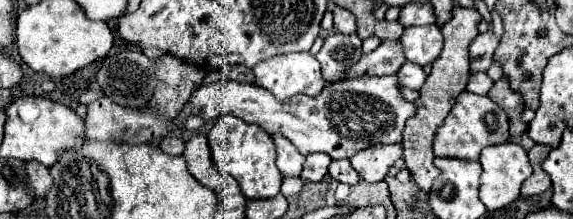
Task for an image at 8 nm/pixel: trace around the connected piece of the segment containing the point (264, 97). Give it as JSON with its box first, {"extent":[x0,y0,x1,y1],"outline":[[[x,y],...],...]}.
{"extent":[189,75,417,159],"outline":[[[363,75],[345,79],[327,85],[323,93],[317,97],[297,97],[297,101],[289,101],[289,105],[281,105],[263,87],[223,80],[208,85],[203,84],[203,87],[199,87],[191,95],[189,105],[191,113],[199,115],[205,121],[211,121],[225,113],[233,113],[237,117],[243,117],[245,121],[255,121],[269,135],[283,133],[303,155],[321,151],[327,153],[331,159],[353,157],[355,153],[367,149],[369,145],[401,143],[405,121],[413,117],[417,111],[413,103],[403,99],[397,75],[383,75],[383,77]]]}

